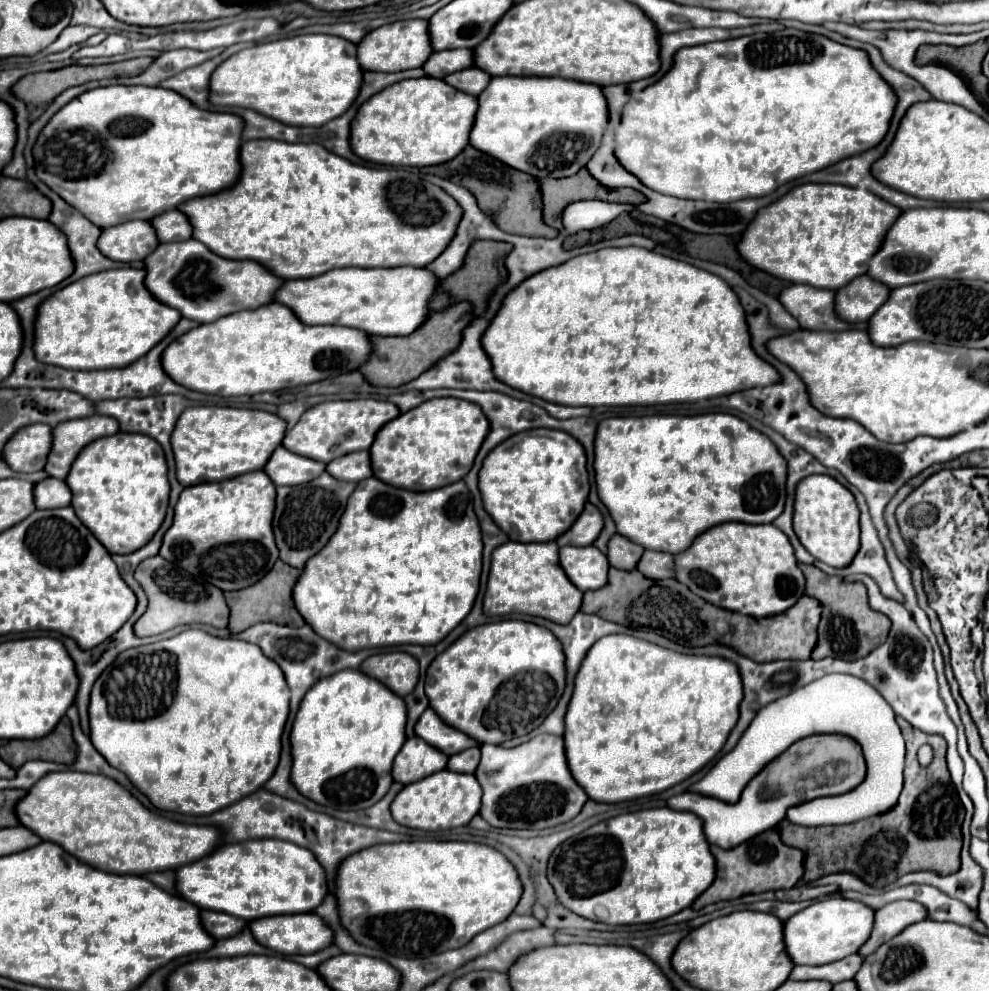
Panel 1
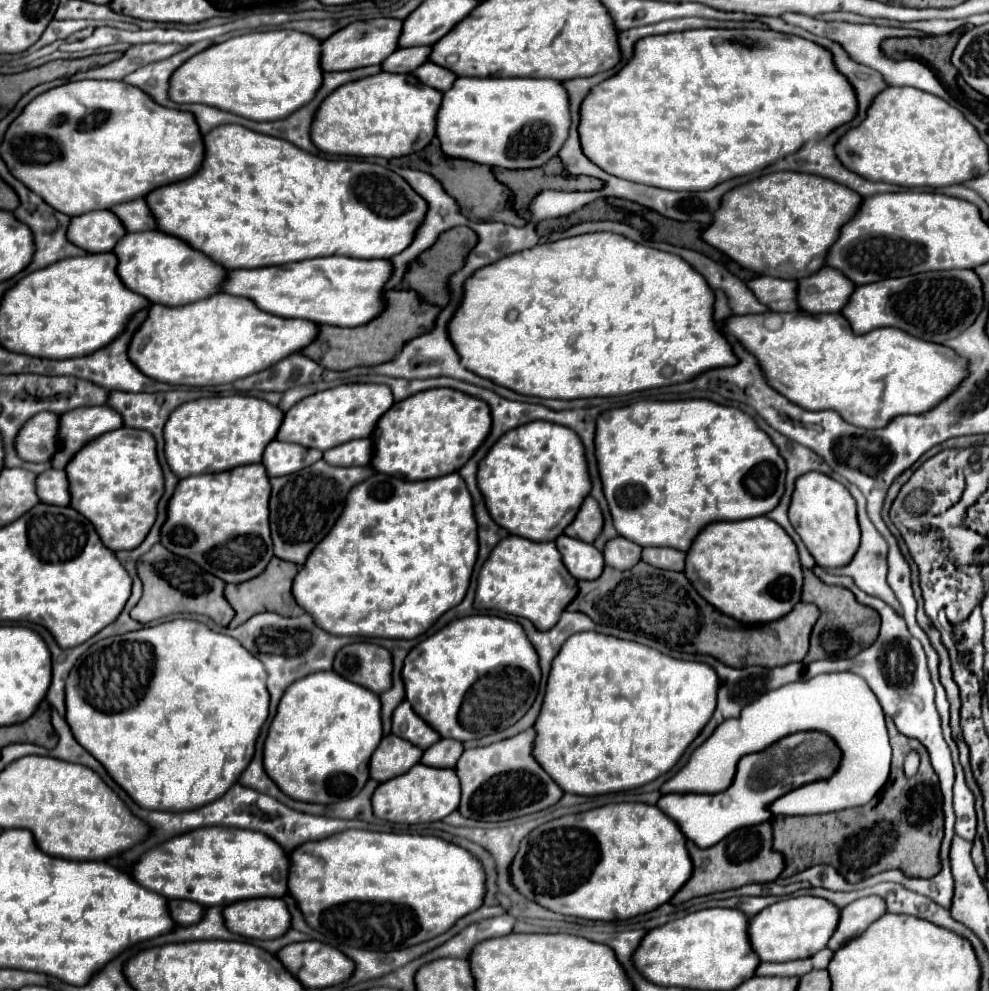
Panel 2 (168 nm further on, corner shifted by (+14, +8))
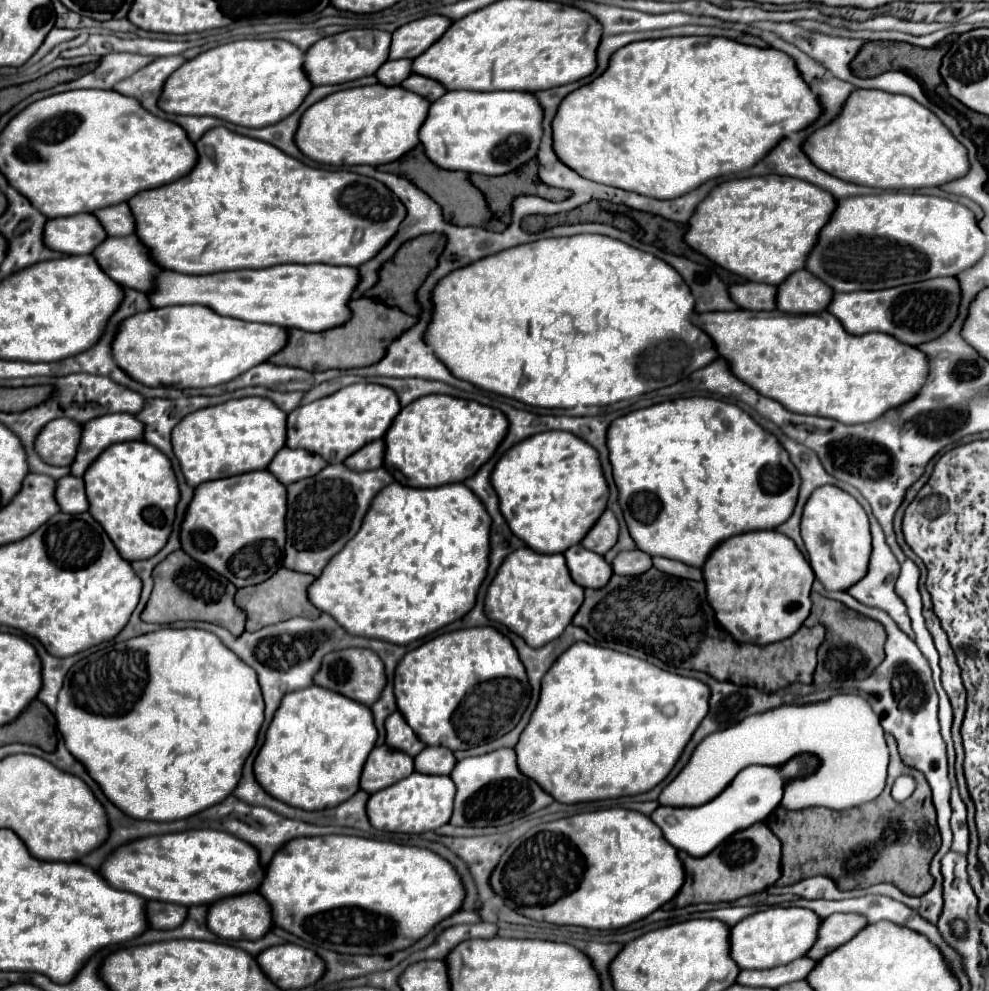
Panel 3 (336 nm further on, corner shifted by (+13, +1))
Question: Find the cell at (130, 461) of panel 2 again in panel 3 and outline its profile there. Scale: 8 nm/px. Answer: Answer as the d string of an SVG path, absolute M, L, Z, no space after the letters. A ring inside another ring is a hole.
M147 441L115 443L89 465L83 481L89 513L111 537L123 559L149 559L165 545L175 519L179 489L171 461L157 447Z

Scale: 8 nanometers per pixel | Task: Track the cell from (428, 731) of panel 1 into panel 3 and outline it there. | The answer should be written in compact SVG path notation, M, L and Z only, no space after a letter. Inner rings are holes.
M395 711L387 717L385 729L387 729L387 745L389 747L401 749L403 753L409 753L411 757L419 755L425 749L425 743L419 741L419 737L411 731L411 727L407 725L405 717L399 711Z

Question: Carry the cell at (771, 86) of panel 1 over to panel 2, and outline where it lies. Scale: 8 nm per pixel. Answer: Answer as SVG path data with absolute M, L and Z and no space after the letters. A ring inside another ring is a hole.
M702 28L702 30L670 32L664 36L646 36L638 40L634 44L632 58L612 78L606 78L604 82L592 86L592 90L588 92L588 98L582 100L578 134L580 134L580 146L584 154L588 154L588 158L592 158L596 166L600 166L604 172L612 176L632 180L638 184L664 188L664 190L708 190L724 180L762 170L774 160L780 160L790 152L796 152L806 142L814 142L826 136L836 126L850 122L854 118L854 112L856 112L856 96L854 96L852 86L848 86L848 80L836 72L830 52L820 48L818 44L808 42L798 36L780 34L770 28L758 28L758 30Z

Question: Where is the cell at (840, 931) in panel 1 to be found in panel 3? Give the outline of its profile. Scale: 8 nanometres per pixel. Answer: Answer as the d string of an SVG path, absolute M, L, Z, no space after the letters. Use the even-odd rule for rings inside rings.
M769 907L731 927L731 955L741 969L773 969L805 957L817 941L821 917L801 907Z

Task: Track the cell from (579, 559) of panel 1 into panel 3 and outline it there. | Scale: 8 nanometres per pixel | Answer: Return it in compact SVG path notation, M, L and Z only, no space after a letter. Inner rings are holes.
M581 545L569 547L565 553L565 561L571 573L571 579L581 587L601 589L607 585L609 577L613 575L611 565L597 553L587 551Z

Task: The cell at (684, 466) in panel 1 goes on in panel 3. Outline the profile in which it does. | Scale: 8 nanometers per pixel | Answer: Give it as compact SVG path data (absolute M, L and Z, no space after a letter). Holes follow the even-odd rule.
M689 397L689 399L673 399L673 401L665 401L665 403L657 403L651 405L647 409L639 409L639 411L631 411L623 417L617 417L611 425L609 425L609 433L607 433L607 449L609 449L609 461L613 467L613 479L619 491L619 507L623 509L623 519L629 527L629 533L635 541L635 545L649 553L651 557L661 555L661 557L669 557L669 559L677 559L685 565L693 565L693 567L701 567L703 561L709 557L709 553L725 539L745 533L745 531L759 531L759 529L775 529L781 523L785 523L789 519L789 515L793 513L793 505L797 501L797 489L799 489L799 473L795 469L795 465L789 461L787 451L783 451L783 447L779 445L779 441L767 433L763 427L759 427L743 409L739 409L737 405L729 405L711 397Z

